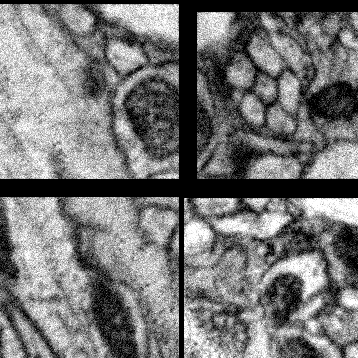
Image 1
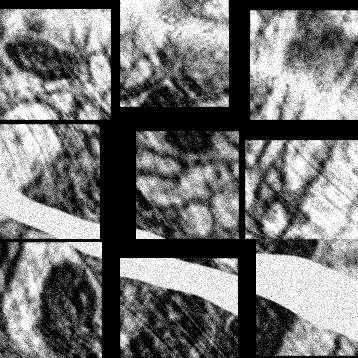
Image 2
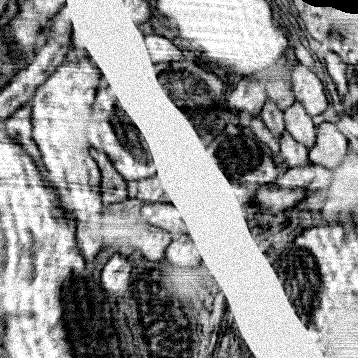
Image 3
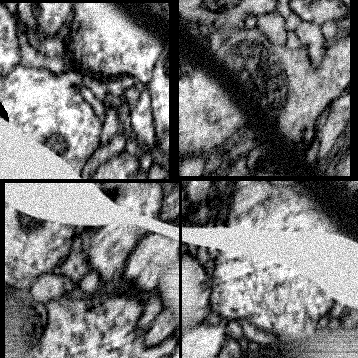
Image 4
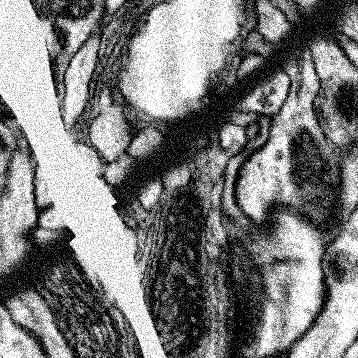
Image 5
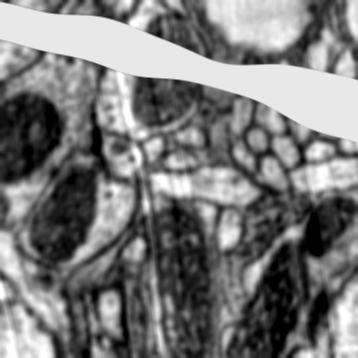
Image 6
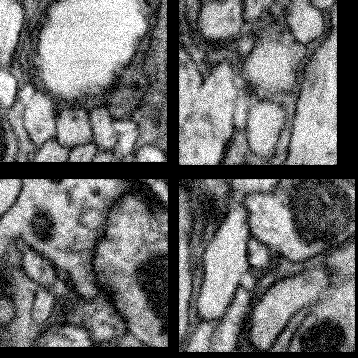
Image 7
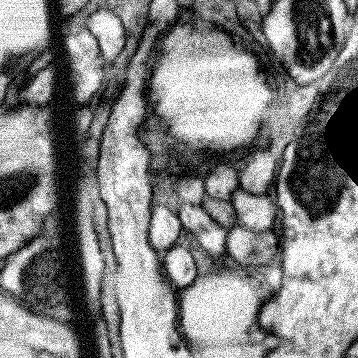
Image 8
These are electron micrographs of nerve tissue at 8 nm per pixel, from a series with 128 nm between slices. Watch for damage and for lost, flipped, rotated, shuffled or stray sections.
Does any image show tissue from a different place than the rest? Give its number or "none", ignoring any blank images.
4

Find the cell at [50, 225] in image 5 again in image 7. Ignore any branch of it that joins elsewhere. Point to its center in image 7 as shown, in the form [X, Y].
[4, 86]

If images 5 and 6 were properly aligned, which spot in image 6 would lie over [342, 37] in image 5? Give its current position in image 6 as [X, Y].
[27, 62]

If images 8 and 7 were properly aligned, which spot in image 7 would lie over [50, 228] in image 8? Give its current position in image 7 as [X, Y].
[144, 341]

